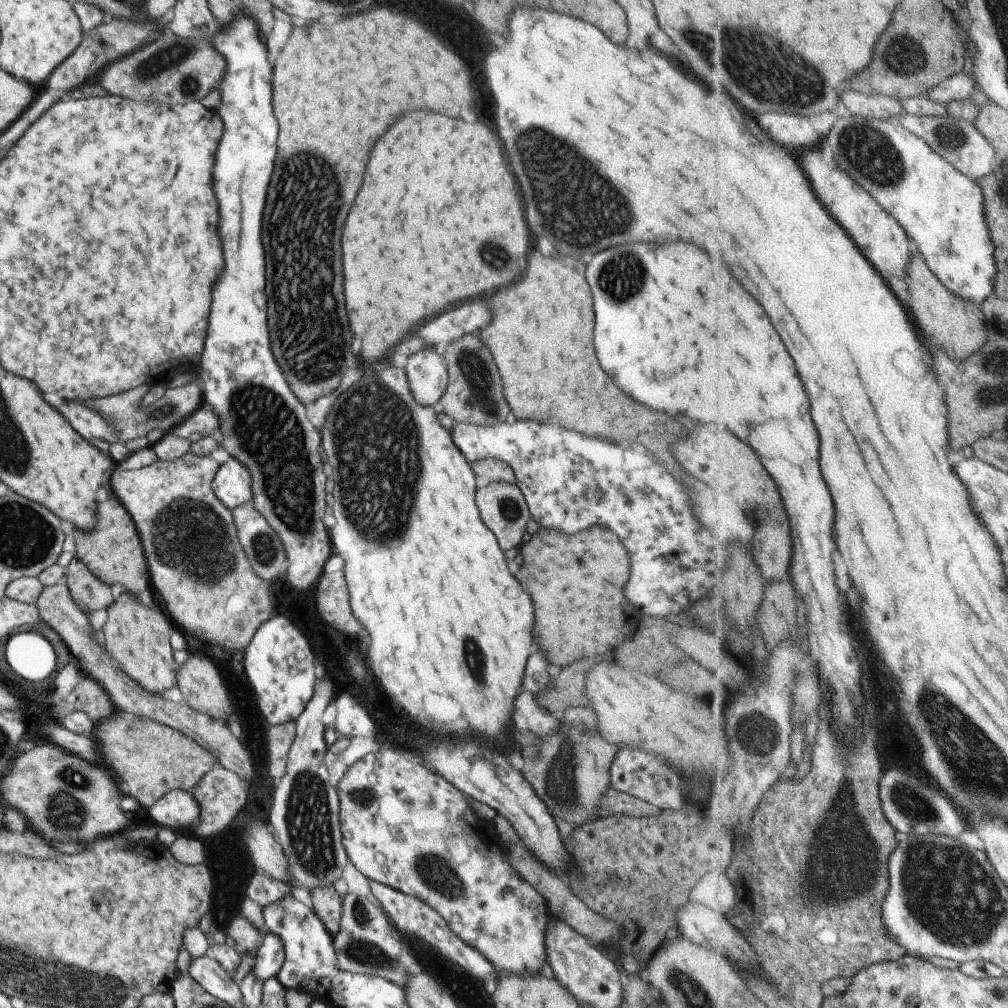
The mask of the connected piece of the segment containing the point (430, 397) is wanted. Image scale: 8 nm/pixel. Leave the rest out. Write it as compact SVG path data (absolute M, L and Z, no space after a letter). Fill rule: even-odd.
M424 348L412 354L403 369L416 402L420 406L439 409L449 381L440 349Z

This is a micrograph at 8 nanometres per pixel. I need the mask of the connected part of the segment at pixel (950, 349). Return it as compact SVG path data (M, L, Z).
M922 253L916 254L910 262L910 272L904 276L911 291L911 310L914 311L915 322L923 328L923 334L940 350L948 352L954 360L970 360L976 352L990 342L990 323L983 307L966 298L954 294L937 275Z

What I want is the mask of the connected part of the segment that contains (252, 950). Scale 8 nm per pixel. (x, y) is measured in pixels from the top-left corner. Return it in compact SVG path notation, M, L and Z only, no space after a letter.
M239 913L225 930L234 940L237 950L236 955L248 954L252 960L256 958L256 952L262 944L263 938L260 928L256 928L252 922L244 918L244 914Z

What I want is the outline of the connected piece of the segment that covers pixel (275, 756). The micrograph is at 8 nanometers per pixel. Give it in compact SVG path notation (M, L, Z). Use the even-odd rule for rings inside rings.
M295 721L268 728L266 743L268 748L268 772L277 782L284 776L288 766L288 755L294 740L296 740Z

